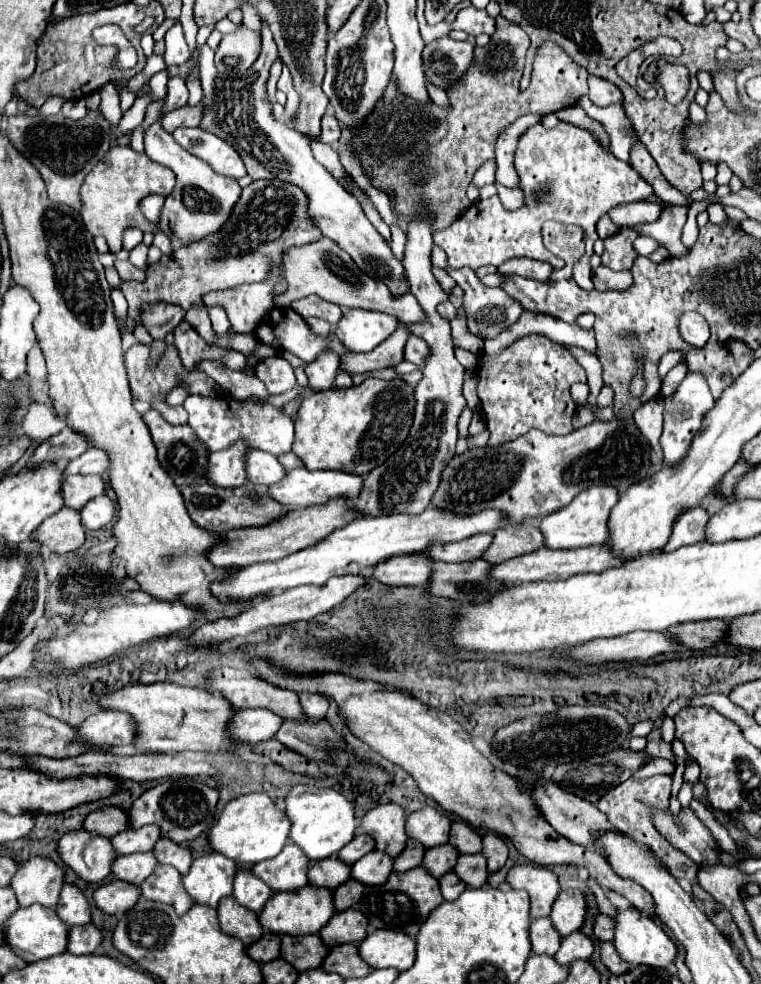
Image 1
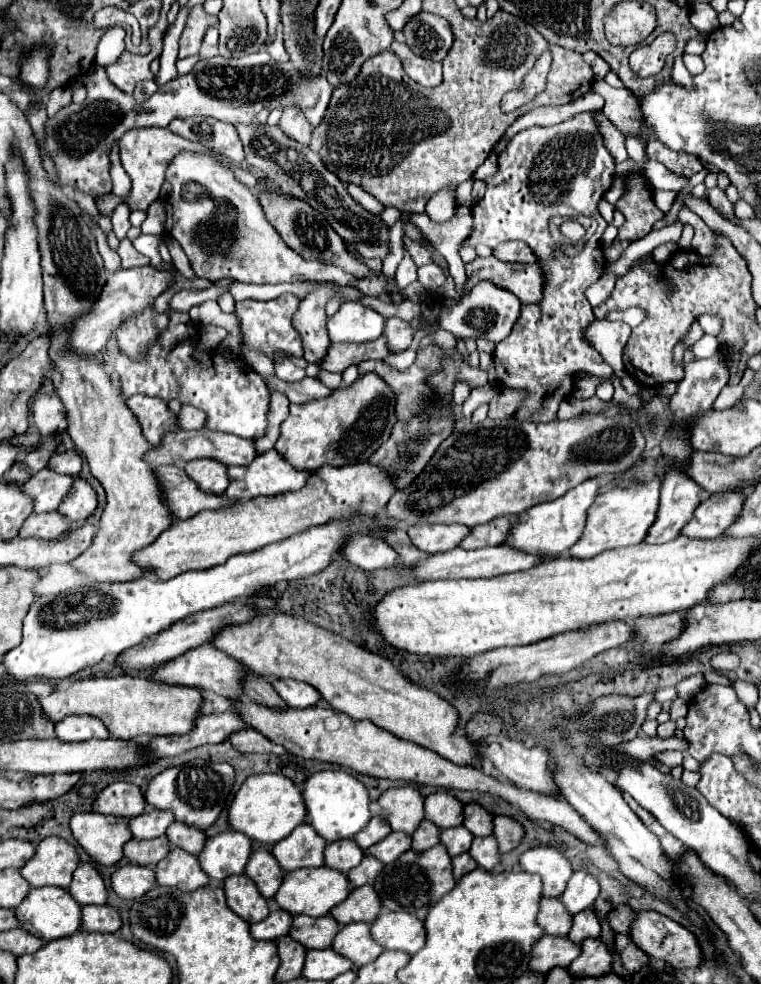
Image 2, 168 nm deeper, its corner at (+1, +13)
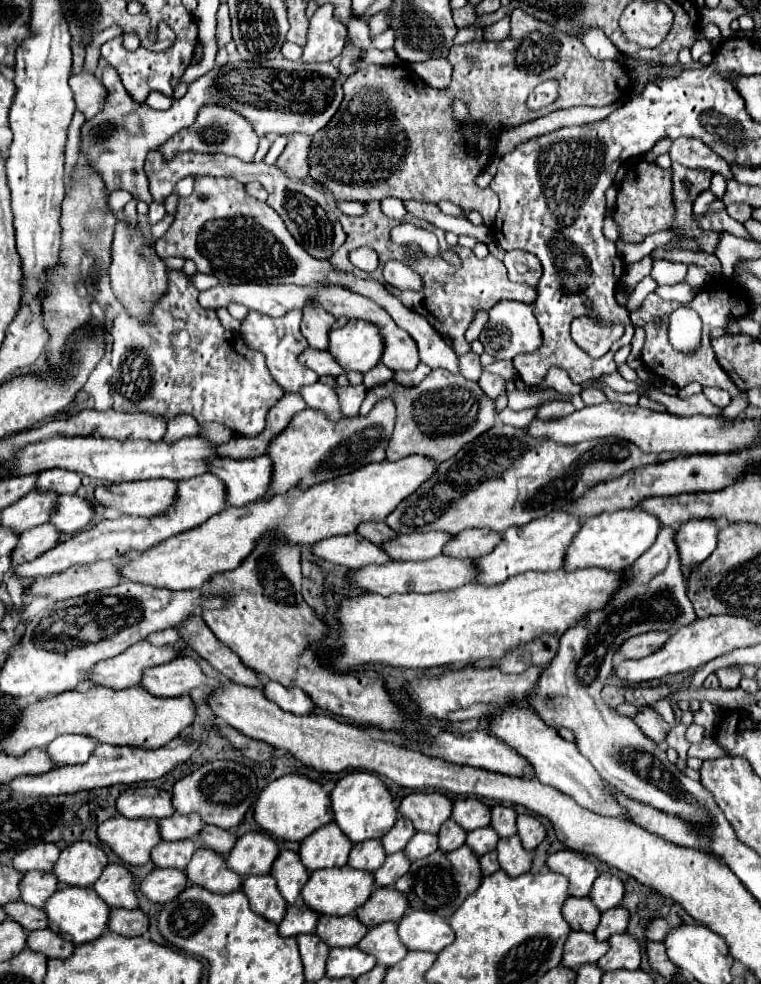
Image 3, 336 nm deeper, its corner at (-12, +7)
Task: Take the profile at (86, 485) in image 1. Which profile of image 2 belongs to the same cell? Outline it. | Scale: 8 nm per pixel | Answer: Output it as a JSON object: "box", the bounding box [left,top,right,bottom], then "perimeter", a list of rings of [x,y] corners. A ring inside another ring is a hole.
{"box":[22,468,72,514],"perimeter":[[[44,468],[30,476],[26,484],[22,484],[22,492],[26,492],[26,496],[32,498],[36,514],[54,512],[62,498],[68,494],[72,480],[72,476],[62,476]]]}

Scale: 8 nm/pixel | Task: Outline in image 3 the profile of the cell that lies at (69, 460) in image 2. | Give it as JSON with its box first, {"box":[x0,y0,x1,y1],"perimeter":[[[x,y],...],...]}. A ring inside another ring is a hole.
{"box":[37,468,81,494],"perimeter":[[[51,468],[43,470],[37,482],[39,490],[55,490],[57,494],[75,494],[81,490],[81,476],[71,470]]]}

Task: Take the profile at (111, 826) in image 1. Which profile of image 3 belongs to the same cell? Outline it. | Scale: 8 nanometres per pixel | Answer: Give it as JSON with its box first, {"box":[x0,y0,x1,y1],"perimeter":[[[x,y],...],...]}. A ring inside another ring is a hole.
{"box":[115,786,175,818],"perimeter":[[[129,786],[115,804],[117,812],[125,818],[167,818],[175,812],[171,794],[155,786]]]}

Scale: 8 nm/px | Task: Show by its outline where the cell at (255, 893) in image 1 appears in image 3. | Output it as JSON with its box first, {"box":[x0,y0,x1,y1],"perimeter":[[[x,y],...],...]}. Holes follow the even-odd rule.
{"box":[271,850,309,904],"perimeter":[[[291,850],[279,852],[277,860],[273,862],[271,876],[277,880],[277,888],[287,904],[297,902],[301,888],[309,880],[307,868],[299,862],[297,852],[291,852]]]}

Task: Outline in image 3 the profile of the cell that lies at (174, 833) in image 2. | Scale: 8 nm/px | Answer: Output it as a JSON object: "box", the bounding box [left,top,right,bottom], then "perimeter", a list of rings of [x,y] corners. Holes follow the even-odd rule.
{"box":[197,826,237,856],"perimeter":[[[203,826],[203,830],[199,832],[197,838],[199,838],[199,842],[201,842],[203,848],[213,850],[213,852],[223,854],[223,856],[229,854],[231,846],[233,846],[235,840],[237,840],[231,832],[227,832],[227,830],[219,830],[217,826]]]}

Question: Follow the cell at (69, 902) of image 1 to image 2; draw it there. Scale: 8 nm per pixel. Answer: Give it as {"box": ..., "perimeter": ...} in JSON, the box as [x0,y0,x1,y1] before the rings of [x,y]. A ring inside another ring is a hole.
{"box":[70,864,108,906],"perimeter":[[[80,864],[74,872],[70,894],[82,906],[86,904],[106,904],[108,888],[100,876],[100,872],[92,864]]]}

